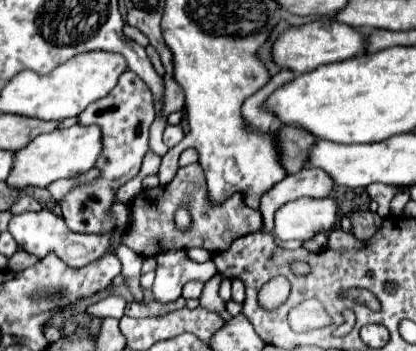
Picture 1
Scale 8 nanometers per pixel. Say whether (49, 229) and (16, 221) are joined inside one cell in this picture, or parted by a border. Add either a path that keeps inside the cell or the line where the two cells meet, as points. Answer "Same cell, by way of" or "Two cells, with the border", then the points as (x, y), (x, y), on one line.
Same cell, by way of (44, 230), (31, 228)

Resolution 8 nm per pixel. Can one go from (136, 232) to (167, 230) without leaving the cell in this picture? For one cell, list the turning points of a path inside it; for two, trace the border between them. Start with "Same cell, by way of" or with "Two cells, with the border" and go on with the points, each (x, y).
Same cell, by way of (152, 234)

